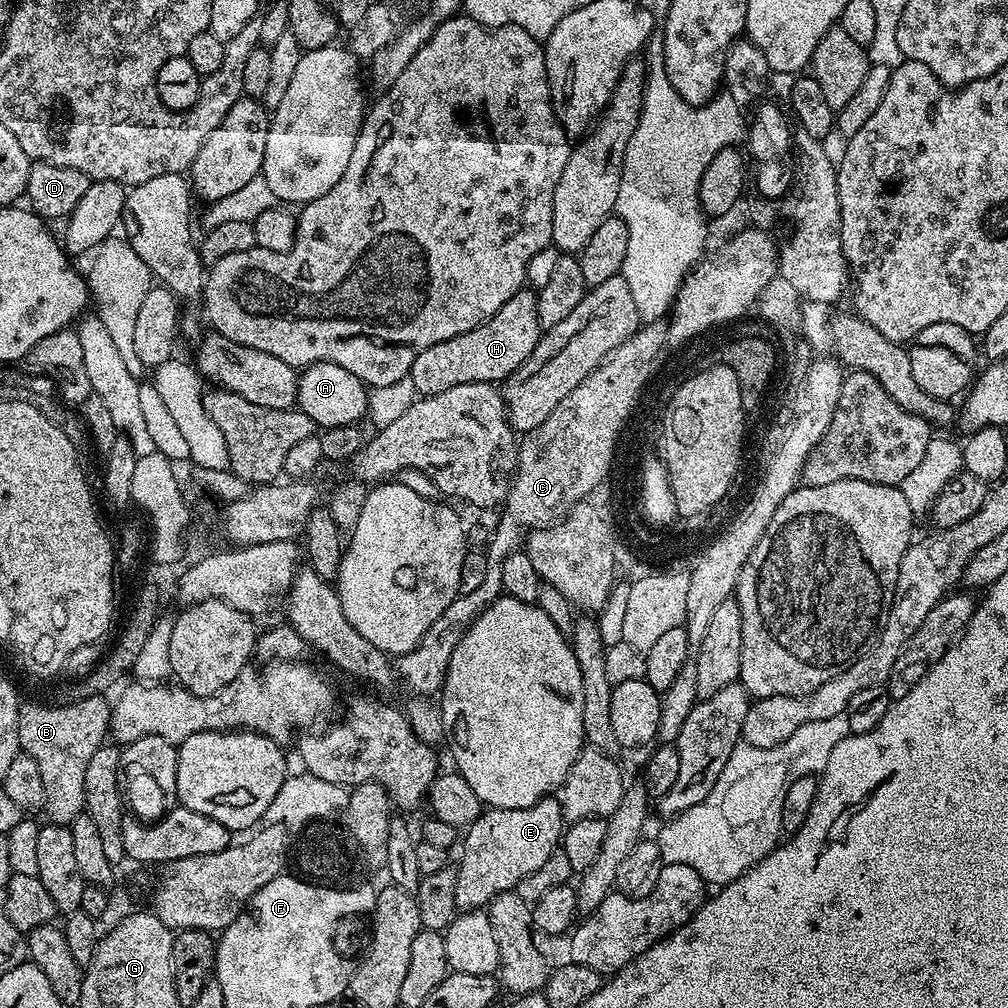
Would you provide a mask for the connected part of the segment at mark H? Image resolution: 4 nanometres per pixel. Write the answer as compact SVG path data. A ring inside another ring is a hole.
M521 290L498 310L486 322L474 326L474 330L466 330L466 334L458 334L458 338L446 338L446 342L438 342L430 346L430 350L422 350L418 358L414 358L410 377L420 396L433 396L450 390L450 386L466 386L467 384L496 384L503 382L538 346L542 329L538 322L538 302L536 292Z

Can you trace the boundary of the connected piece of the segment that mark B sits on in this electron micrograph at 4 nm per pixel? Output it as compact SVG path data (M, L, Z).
M87 696L73 704L50 704L41 702L41 704L21 703L20 713L18 714L18 742L20 743L20 751L30 754L30 758L34 758L34 762L38 762L38 771L42 774L42 783L46 790L46 802L44 803L43 815L47 817L51 823L71 825L74 818L78 818L84 811L84 795L86 794L86 762L90 762L90 757L94 755L94 750L98 750L103 746L110 736L110 725L112 722L112 710L104 696Z

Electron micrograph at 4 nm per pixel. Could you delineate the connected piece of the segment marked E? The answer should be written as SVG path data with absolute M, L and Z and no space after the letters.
M555 795L544 796L534 802L534 806L518 810L488 808L481 811L462 836L460 864L456 868L457 909L480 910L498 894L513 891L518 881L526 878L526 874L534 874L534 870L561 847L565 827L562 806Z

